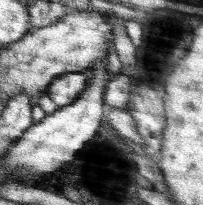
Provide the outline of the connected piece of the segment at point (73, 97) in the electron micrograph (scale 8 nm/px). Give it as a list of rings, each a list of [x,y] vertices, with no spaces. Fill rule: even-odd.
[[[90,69],[80,72],[70,72],[53,80],[47,88],[47,96],[58,107],[68,107],[80,98],[82,92],[88,88]]]

